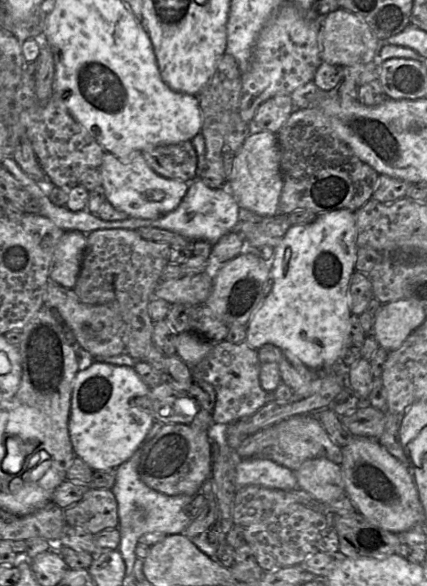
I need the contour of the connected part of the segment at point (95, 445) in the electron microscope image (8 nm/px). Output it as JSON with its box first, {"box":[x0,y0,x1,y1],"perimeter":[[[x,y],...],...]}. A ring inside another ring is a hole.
{"box":[68,361,155,470],"perimeter":[[[95,361],[87,368],[79,370],[74,380],[74,387],[71,396],[70,416],[68,423],[69,436],[75,456],[82,459],[93,470],[115,470],[122,463],[126,462],[135,453],[135,451],[143,444],[143,441],[145,440],[147,433],[149,432],[153,423],[155,422],[153,416],[150,413],[143,411],[135,404],[135,399],[137,397],[147,395],[149,390],[150,387],[141,380],[141,378],[135,372],[134,368],[130,366],[113,365],[109,363]]]}

